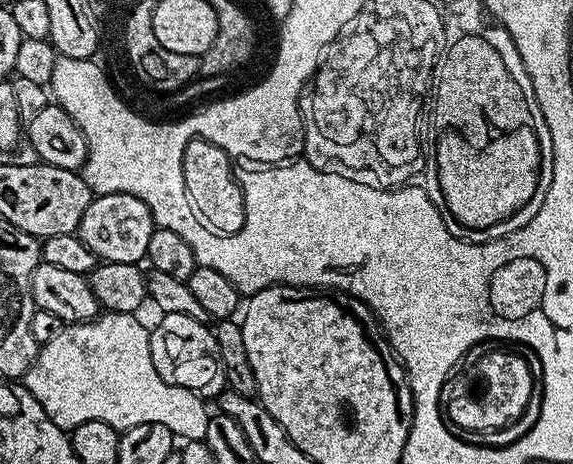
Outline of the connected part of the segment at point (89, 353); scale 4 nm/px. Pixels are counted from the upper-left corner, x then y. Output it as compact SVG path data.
M100 313L99 317L78 324L64 325L61 336L40 346L35 362L23 375L21 382L28 392L45 408L49 420L62 430L72 431L85 420L101 420L117 431L125 431L137 424L165 424L172 436L179 440L201 442L206 439L211 414L202 397L196 391L171 386L153 368L150 341L135 330L115 330L116 315Z

